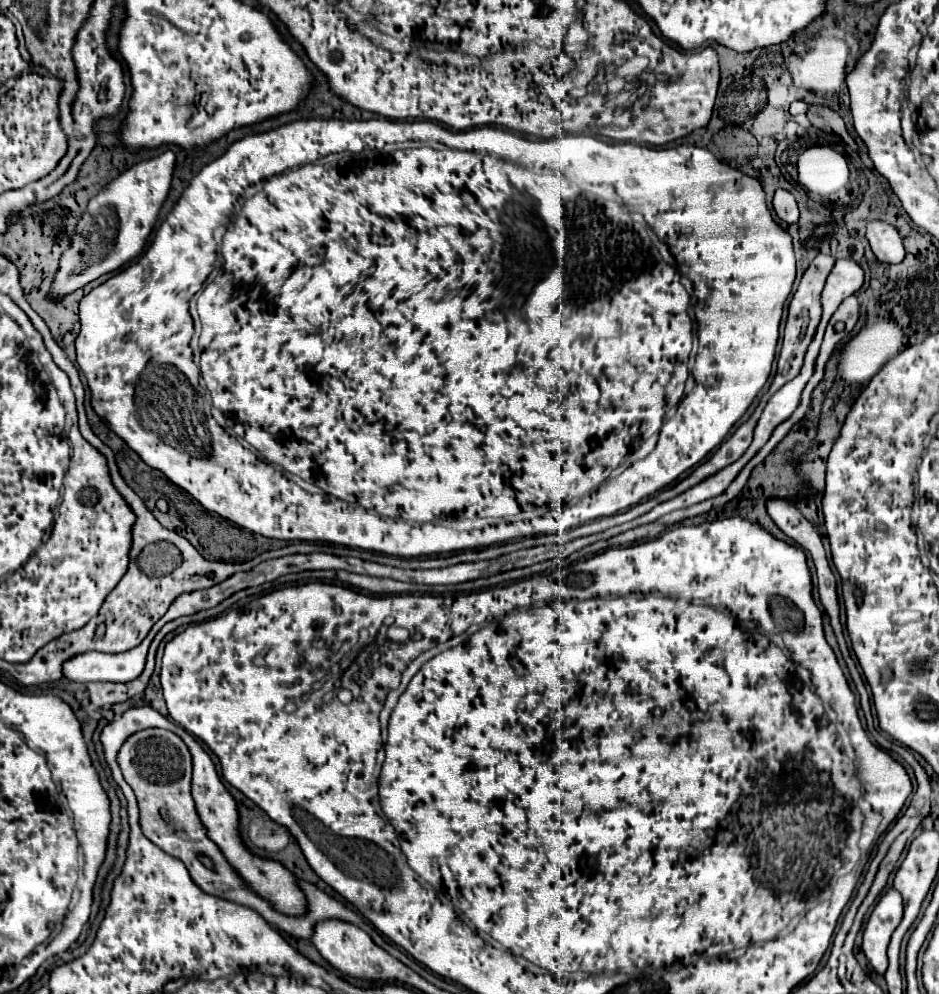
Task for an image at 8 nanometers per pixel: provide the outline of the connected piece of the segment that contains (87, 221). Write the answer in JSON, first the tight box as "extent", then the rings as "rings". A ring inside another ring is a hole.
{"extent":[48,149,176,301],"rings":[[[166,149],[156,157],[134,163],[88,201],[76,231],[70,235],[70,245],[58,261],[58,269],[48,291],[48,301],[62,301],[72,291],[98,279],[100,275],[116,271],[120,265],[142,253],[146,239],[156,223],[158,211],[168,195],[174,165],[176,155]]]}

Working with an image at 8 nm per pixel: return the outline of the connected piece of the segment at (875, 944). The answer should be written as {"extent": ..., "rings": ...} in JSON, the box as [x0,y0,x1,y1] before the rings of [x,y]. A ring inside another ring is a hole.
{"extent":[862,889,904,975],"rings":[[[888,889],[880,897],[878,905],[874,907],[874,911],[866,923],[862,949],[868,957],[868,961],[872,963],[872,967],[876,969],[876,973],[880,973],[880,975],[884,975],[884,971],[888,967],[886,949],[888,949],[894,929],[902,921],[902,911],[904,911],[902,895],[896,889]]]}

